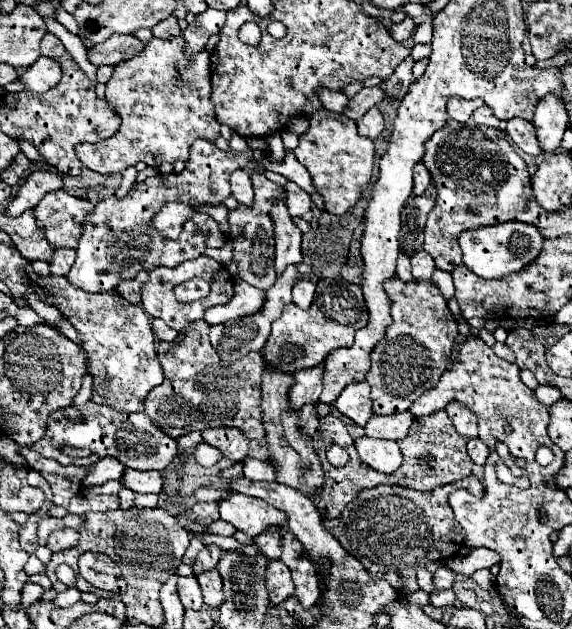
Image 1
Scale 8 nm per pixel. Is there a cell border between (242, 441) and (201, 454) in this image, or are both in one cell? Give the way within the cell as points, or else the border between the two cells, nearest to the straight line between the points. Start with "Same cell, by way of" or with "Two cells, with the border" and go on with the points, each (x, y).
Two cells, with the border (204, 441), (208, 442), (208, 444), (211, 444), (212, 446), (215, 446), (216, 448), (218, 448), (218, 450), (221, 450), (224, 460)

